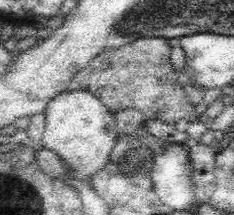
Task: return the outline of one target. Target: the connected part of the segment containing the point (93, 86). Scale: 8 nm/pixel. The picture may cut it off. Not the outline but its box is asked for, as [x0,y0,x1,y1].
[67,37,198,127]

